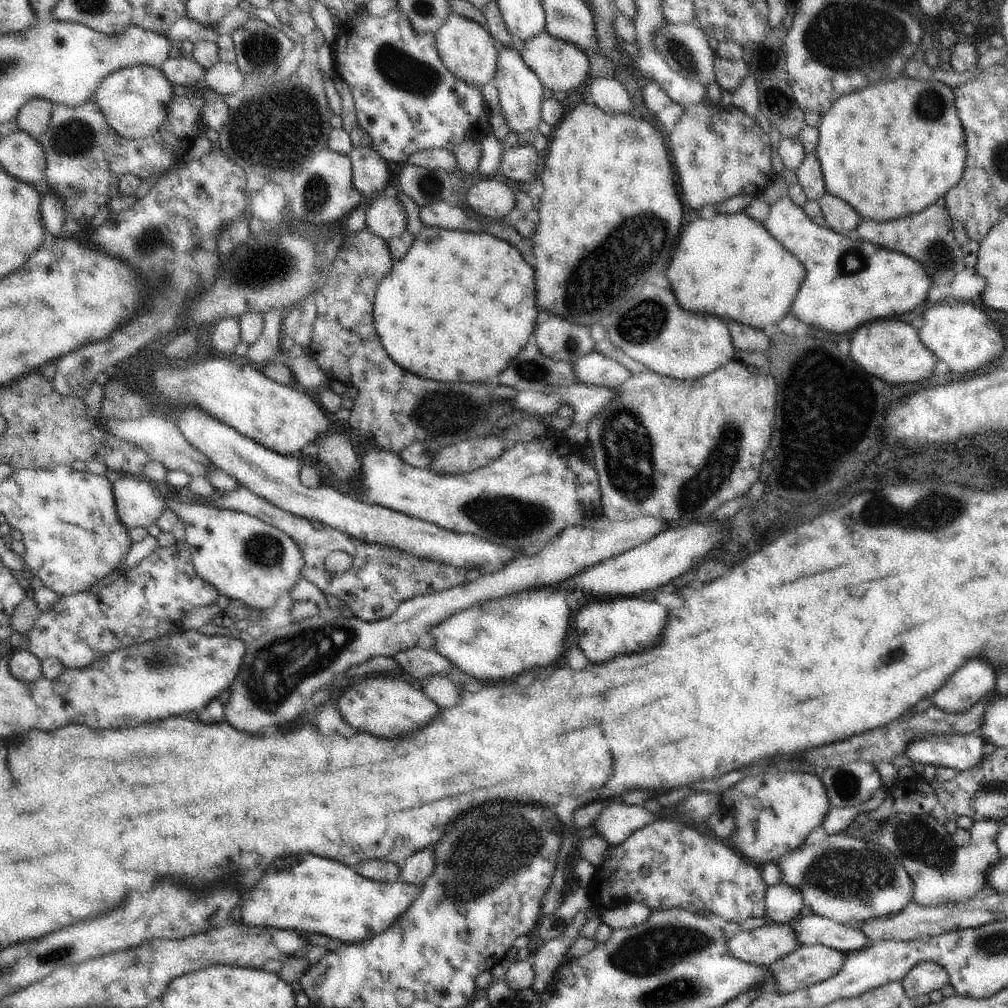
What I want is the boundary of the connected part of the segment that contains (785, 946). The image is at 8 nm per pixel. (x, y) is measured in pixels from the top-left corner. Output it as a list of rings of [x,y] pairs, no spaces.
[[[768,922],[752,931],[741,931],[727,940],[733,956],[761,967],[775,968],[784,957],[791,955],[802,945],[792,923]]]

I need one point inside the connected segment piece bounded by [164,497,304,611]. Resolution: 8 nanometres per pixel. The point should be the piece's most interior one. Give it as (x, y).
(244, 558)

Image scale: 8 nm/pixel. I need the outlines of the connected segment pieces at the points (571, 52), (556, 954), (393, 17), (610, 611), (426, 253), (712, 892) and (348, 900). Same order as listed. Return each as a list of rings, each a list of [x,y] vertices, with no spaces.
[[[546,30],[540,32],[535,38],[528,43],[520,45],[520,56],[528,64],[528,68],[540,78],[540,82],[546,88],[557,92],[570,93],[575,88],[582,86],[585,81],[590,81],[589,76],[589,54],[582,52],[578,46],[554,38],[546,34]]]
[[[586,911],[580,912],[562,934],[549,940],[531,955],[530,960],[535,974],[531,988],[536,997],[550,988],[558,967],[566,961],[564,958],[569,948],[579,937],[578,930],[586,924],[587,916]]]
[[[363,6],[354,18],[345,20],[337,34],[336,42],[331,45],[335,51],[336,73],[352,91],[358,124],[372,138],[372,148],[387,162],[405,164],[412,154],[430,148],[452,151],[466,140],[481,143],[490,133],[491,114],[481,89],[462,82],[450,72],[440,60],[435,35],[418,32],[398,9],[390,10],[386,16],[372,17]]]
[[[635,597],[595,598],[586,606],[577,610],[572,618],[574,630],[580,638],[580,648],[590,662],[604,664],[618,654],[632,654],[644,650],[650,642],[660,638],[660,632],[666,624],[668,610],[656,602],[644,602]]]
[[[423,227],[417,234],[412,247],[403,259],[394,261],[392,270],[382,280],[376,292],[373,305],[373,320],[380,342],[388,355],[407,372],[412,372],[422,379],[439,381],[442,383],[487,383],[496,378],[500,372],[508,368],[508,364],[518,356],[520,350],[532,339],[536,325],[536,317],[540,310],[536,306],[536,278],[534,269],[527,264],[516,246],[496,238],[489,233],[463,232],[444,229],[441,227]]]
[[[654,820],[634,832],[622,844],[609,845],[608,848],[604,862],[595,868],[594,878],[586,887],[594,910],[612,910],[626,902],[640,902],[652,911],[684,909],[693,913],[711,913],[736,924],[748,918],[765,917],[768,886],[762,879],[761,870],[748,860],[742,860],[727,841],[700,834],[682,823]]]
[[[306,854],[302,862],[298,862],[294,870],[276,870],[270,868],[264,880],[256,886],[250,896],[244,896],[244,918],[242,924],[251,927],[276,927],[277,929],[318,933],[329,939],[338,938],[342,943],[357,943],[370,940],[386,932],[408,909],[422,892],[421,885],[404,881],[381,883],[362,878],[352,868],[346,868],[334,860],[324,860],[314,854]]]

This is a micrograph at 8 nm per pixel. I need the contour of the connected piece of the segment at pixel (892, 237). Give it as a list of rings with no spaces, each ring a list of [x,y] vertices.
[[[934,203],[918,214],[895,221],[879,223],[862,218],[854,235],[889,251],[909,256],[921,264],[924,272],[931,277],[932,287],[945,287],[952,284],[954,277],[968,267],[961,247],[952,236],[953,221],[946,208]]]

